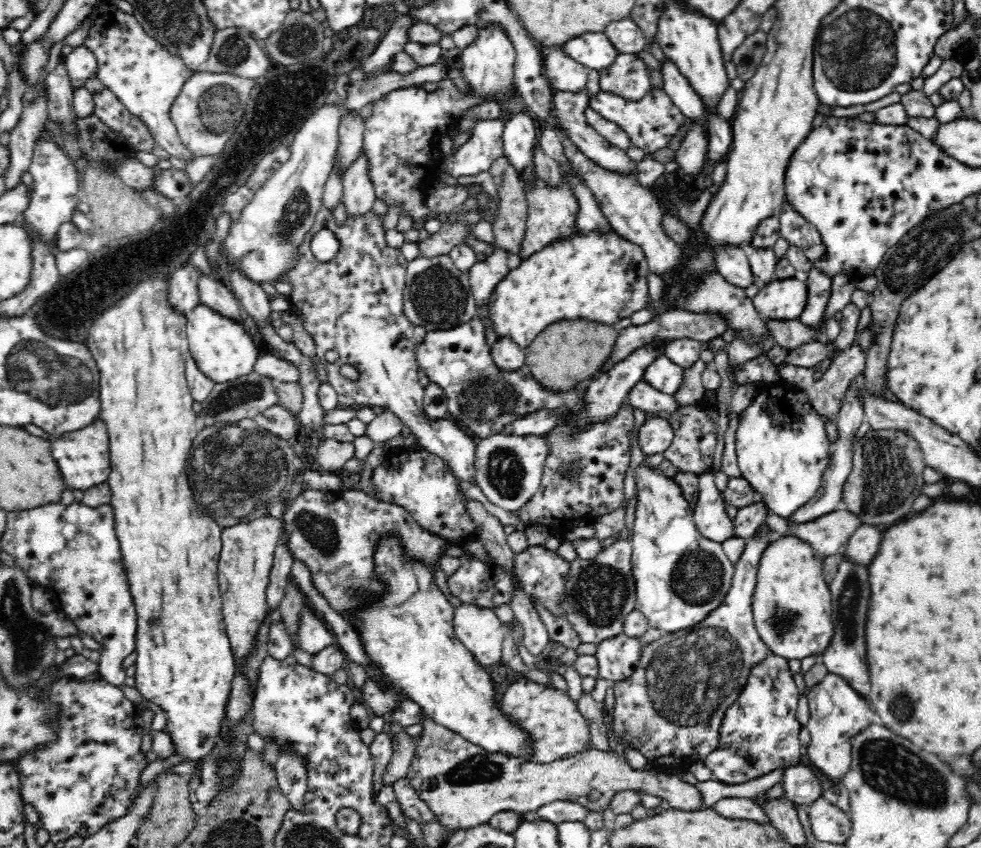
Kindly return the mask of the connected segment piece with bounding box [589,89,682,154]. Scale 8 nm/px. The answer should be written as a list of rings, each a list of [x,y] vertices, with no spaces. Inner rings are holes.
[[[653,89],[644,98],[637,101],[612,98],[609,92],[600,91],[589,97],[589,106],[604,117],[621,124],[632,137],[632,144],[646,154],[668,146],[672,136],[679,132],[682,122],[680,109],[673,104],[663,90],[659,89]]]

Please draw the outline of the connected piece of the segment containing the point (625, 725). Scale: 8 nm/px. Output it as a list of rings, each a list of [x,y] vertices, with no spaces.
[[[762,521],[756,532],[745,539],[744,552],[735,563],[735,579],[732,588],[720,608],[702,623],[683,631],[663,634],[658,640],[644,645],[636,670],[624,682],[612,683],[614,688],[614,710],[610,722],[610,740],[619,748],[622,744],[632,742],[630,728],[636,724],[646,725],[652,729],[652,740],[640,747],[644,758],[657,769],[686,767],[696,761],[704,761],[712,752],[722,747],[721,729],[727,711],[739,700],[740,694],[748,683],[752,670],[760,666],[774,651],[760,636],[753,619],[753,595],[758,582],[760,564],[765,552],[774,541],[774,530]]]

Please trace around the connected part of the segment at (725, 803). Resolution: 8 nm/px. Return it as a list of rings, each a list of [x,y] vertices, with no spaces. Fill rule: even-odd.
[[[722,798],[722,800],[714,804],[714,810],[718,811],[721,815],[731,817],[735,820],[746,820],[760,826],[773,826],[770,813],[764,809],[764,804],[759,805],[751,798]]]

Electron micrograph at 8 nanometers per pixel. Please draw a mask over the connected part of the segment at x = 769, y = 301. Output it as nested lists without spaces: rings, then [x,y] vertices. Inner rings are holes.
[[[802,277],[777,281],[761,288],[751,298],[758,314],[767,321],[796,320],[804,310],[806,282]]]

